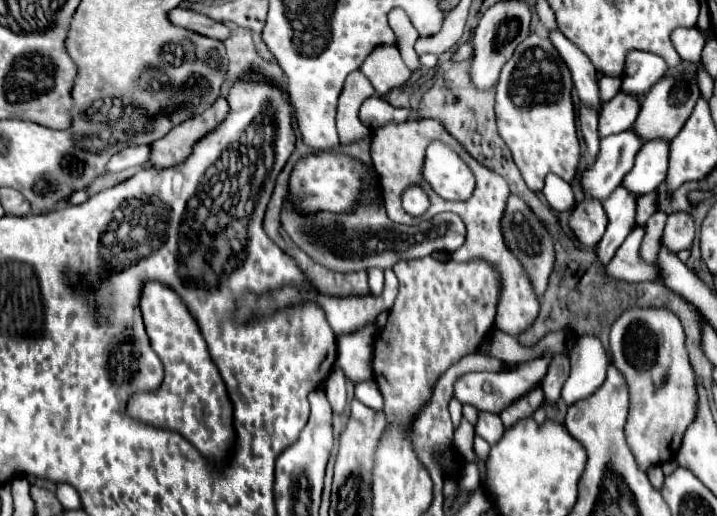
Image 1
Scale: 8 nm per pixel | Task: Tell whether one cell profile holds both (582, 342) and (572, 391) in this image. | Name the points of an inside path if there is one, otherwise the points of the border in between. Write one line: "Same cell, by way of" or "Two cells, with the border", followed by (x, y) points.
Same cell, by way of (581, 375)

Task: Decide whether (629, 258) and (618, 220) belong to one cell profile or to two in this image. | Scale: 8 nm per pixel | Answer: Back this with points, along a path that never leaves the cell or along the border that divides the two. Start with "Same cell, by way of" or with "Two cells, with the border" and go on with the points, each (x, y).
Two cells, with the border (603, 268), (607, 267), (607, 264), (611, 262), (619, 246), (623, 245), (625, 238), (634, 230), (634, 227)

